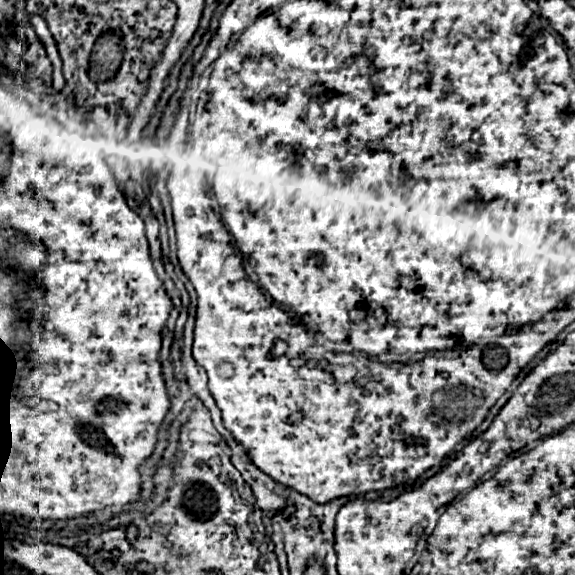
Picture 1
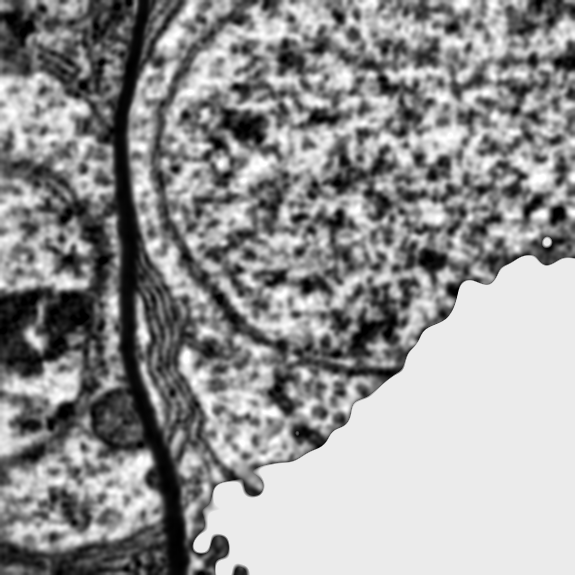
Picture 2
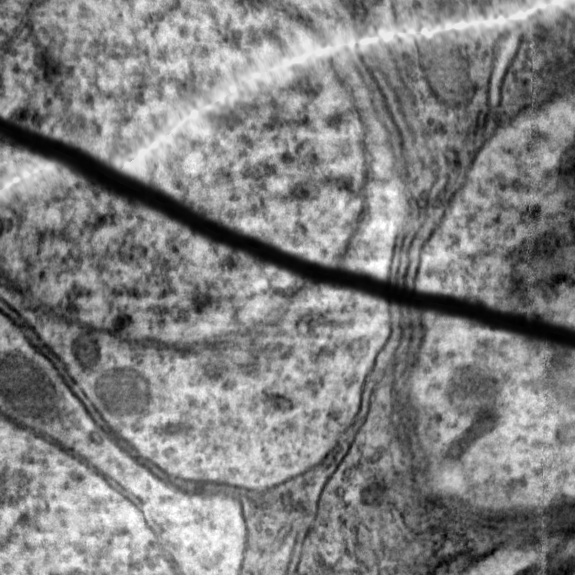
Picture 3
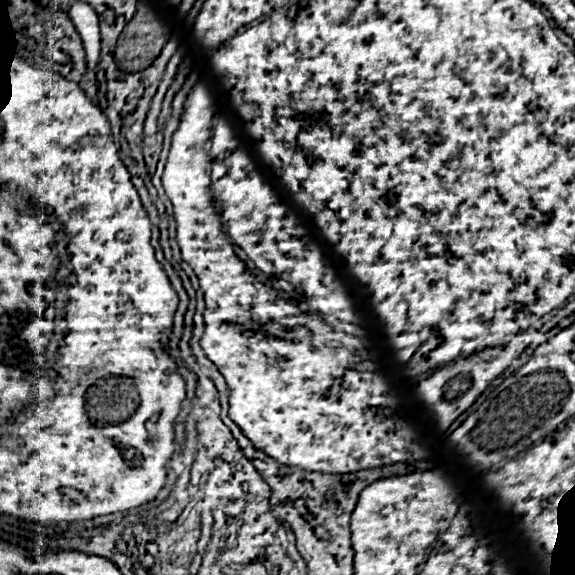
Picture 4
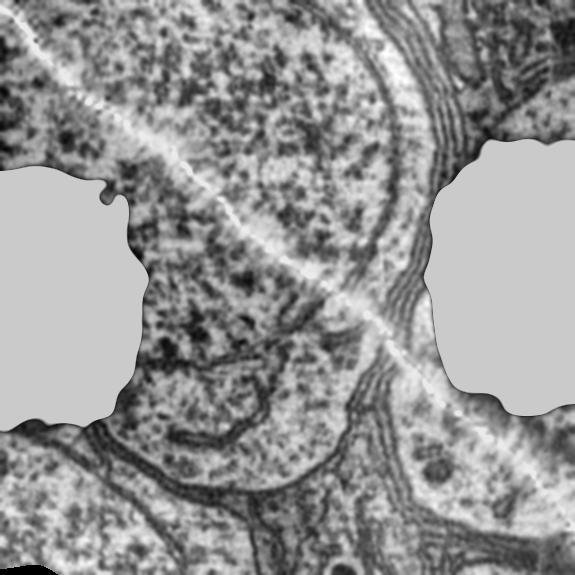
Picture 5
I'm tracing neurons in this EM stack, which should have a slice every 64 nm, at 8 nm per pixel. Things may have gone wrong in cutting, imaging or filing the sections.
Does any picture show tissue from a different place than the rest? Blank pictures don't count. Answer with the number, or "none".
none

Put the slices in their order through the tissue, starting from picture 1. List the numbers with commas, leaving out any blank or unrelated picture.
1, 3, 4, 5, 2

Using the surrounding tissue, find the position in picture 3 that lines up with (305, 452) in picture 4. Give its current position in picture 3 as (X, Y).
(291, 463)

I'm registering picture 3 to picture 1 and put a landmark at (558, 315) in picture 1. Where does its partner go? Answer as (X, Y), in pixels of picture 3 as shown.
(23, 298)

